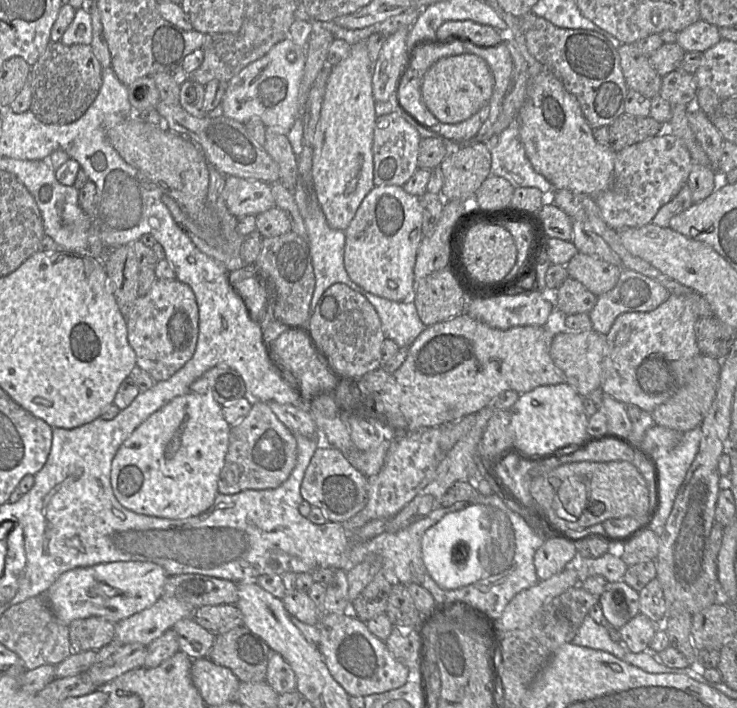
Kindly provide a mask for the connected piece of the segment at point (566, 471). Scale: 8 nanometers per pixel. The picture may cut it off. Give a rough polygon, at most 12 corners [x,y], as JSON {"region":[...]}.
{"region":[[628,462],[563,464],[534,478],[557,527],[639,521],[654,498]]}

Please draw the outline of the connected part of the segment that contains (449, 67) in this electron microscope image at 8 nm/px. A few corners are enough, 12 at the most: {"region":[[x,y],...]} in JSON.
{"region":[[474,54],[440,59],[420,101],[445,124],[489,104],[494,77]]}

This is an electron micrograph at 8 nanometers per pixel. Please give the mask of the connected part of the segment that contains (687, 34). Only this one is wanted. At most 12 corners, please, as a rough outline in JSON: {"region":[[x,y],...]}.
{"region":[[699,19],[677,33],[685,52],[703,54],[721,39],[718,27]]}

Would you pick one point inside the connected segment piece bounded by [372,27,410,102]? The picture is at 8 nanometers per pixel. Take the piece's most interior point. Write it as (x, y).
(392, 56)

